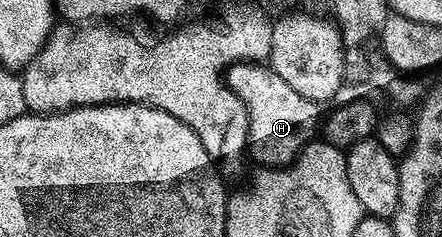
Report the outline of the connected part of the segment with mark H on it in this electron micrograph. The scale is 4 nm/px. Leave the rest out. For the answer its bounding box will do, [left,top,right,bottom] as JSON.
[226,62,321,168]

